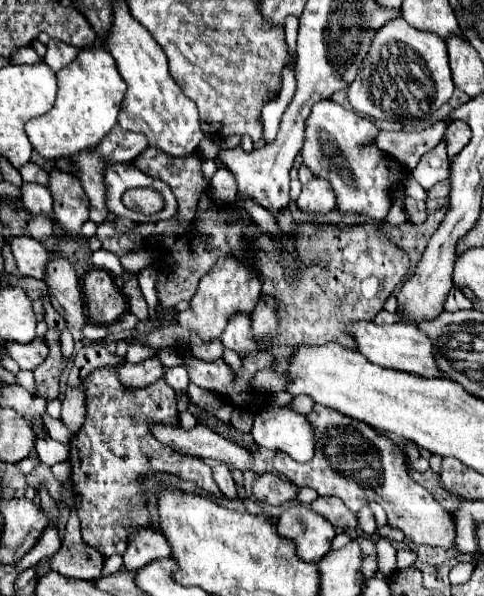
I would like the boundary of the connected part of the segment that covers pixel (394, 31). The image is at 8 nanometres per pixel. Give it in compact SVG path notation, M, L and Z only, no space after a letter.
M399 17L375 33L371 51L369 51L359 75L349 85L349 103L355 109L355 113L359 113L359 115L367 115L367 117L377 119L377 121L399 123L405 129L411 129L411 127L423 129L429 125L433 113L443 103L447 103L447 99L453 95L453 89L455 89L455 85L451 79L445 41L439 39L437 35L431 35L431 33L425 33L425 31L411 27L405 19Z

